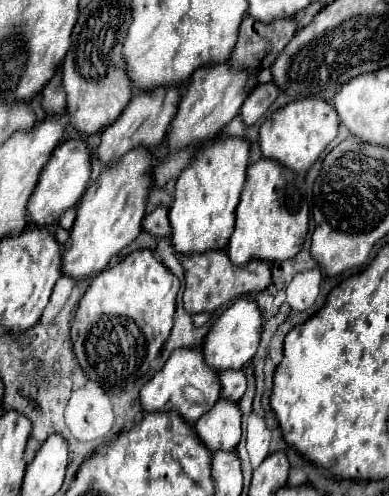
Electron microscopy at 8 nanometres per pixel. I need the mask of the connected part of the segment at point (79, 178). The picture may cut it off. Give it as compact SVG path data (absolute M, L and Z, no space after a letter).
M68 139L64 143L60 143L54 151L52 157L48 159L46 167L40 173L40 179L28 199L28 217L30 223L36 227L52 227L58 223L60 215L70 209L76 207L76 203L80 201L82 193L86 191L86 185L90 181L90 153L88 147L82 139Z

